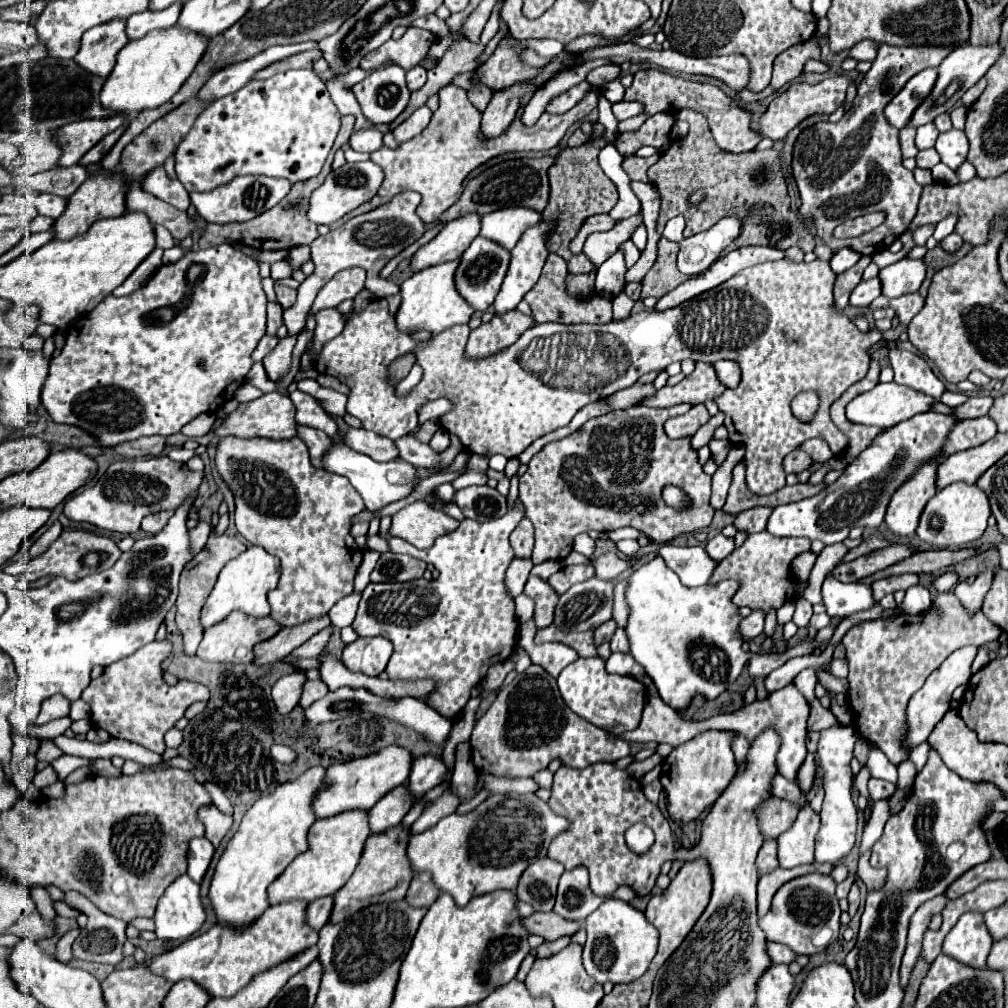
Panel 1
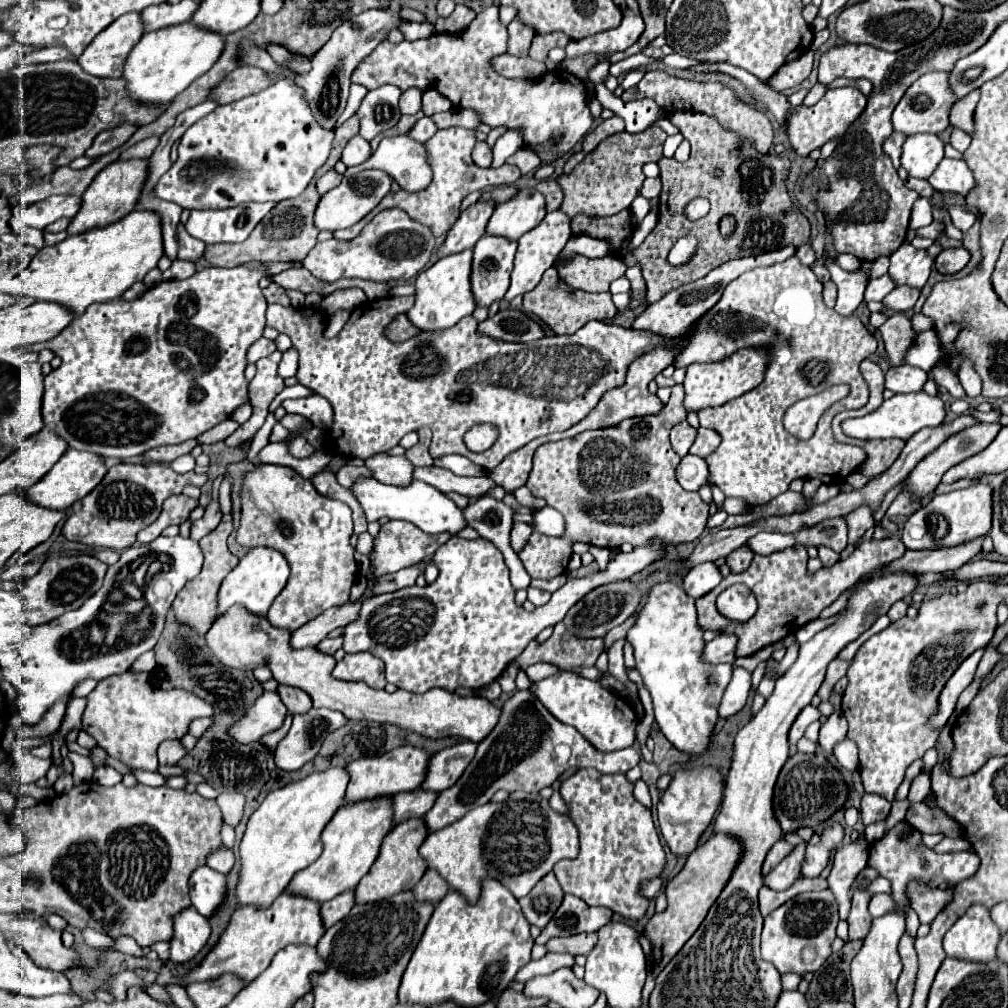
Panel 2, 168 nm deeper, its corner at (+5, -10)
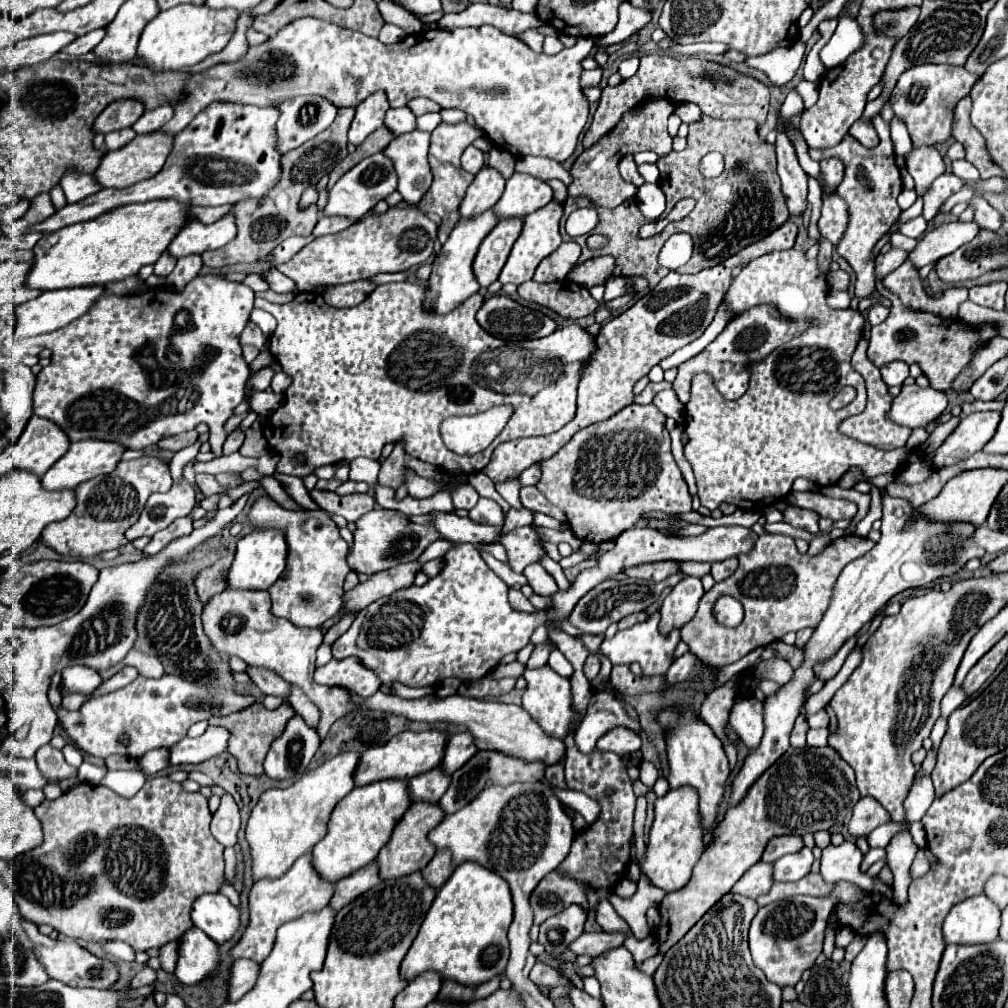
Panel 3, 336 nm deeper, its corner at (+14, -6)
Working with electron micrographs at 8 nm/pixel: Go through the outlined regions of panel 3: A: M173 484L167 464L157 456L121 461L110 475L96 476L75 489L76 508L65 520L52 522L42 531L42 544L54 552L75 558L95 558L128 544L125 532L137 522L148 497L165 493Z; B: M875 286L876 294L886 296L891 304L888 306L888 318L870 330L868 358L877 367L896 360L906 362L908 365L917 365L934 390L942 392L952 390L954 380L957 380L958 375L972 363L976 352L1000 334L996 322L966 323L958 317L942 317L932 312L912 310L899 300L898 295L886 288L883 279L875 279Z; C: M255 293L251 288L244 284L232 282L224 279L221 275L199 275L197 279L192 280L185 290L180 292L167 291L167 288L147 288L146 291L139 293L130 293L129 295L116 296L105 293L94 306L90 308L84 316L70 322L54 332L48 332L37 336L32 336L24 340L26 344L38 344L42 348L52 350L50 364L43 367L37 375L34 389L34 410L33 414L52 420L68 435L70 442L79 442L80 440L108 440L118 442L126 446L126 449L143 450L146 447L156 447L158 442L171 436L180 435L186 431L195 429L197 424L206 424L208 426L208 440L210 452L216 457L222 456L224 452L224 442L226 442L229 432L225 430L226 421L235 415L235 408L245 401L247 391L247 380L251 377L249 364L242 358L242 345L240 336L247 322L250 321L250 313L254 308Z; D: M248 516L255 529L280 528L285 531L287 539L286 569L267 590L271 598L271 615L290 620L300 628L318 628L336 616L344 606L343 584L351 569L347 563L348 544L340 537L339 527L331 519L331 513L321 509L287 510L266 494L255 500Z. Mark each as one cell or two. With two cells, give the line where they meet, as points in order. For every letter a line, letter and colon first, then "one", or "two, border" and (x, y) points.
A: one
B: one
C: one
D: one

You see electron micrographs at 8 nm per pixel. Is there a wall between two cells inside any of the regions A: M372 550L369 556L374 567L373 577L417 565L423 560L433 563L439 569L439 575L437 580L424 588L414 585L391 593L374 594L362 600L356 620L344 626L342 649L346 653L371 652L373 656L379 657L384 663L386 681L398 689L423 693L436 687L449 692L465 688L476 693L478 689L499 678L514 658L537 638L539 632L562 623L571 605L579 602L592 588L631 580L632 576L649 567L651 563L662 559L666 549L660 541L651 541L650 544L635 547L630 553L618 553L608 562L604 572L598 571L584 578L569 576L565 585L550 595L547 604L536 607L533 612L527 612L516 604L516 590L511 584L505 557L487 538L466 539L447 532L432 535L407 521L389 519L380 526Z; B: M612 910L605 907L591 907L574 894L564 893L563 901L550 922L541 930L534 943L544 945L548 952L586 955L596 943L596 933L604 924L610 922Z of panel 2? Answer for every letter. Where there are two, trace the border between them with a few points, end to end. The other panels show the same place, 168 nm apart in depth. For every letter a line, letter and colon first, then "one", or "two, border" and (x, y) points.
A: two, border (452, 535), (432, 554), (429, 561)
B: two, border (595, 933), (579, 932), (572, 935), (557, 935), (550, 937), (543, 944)

